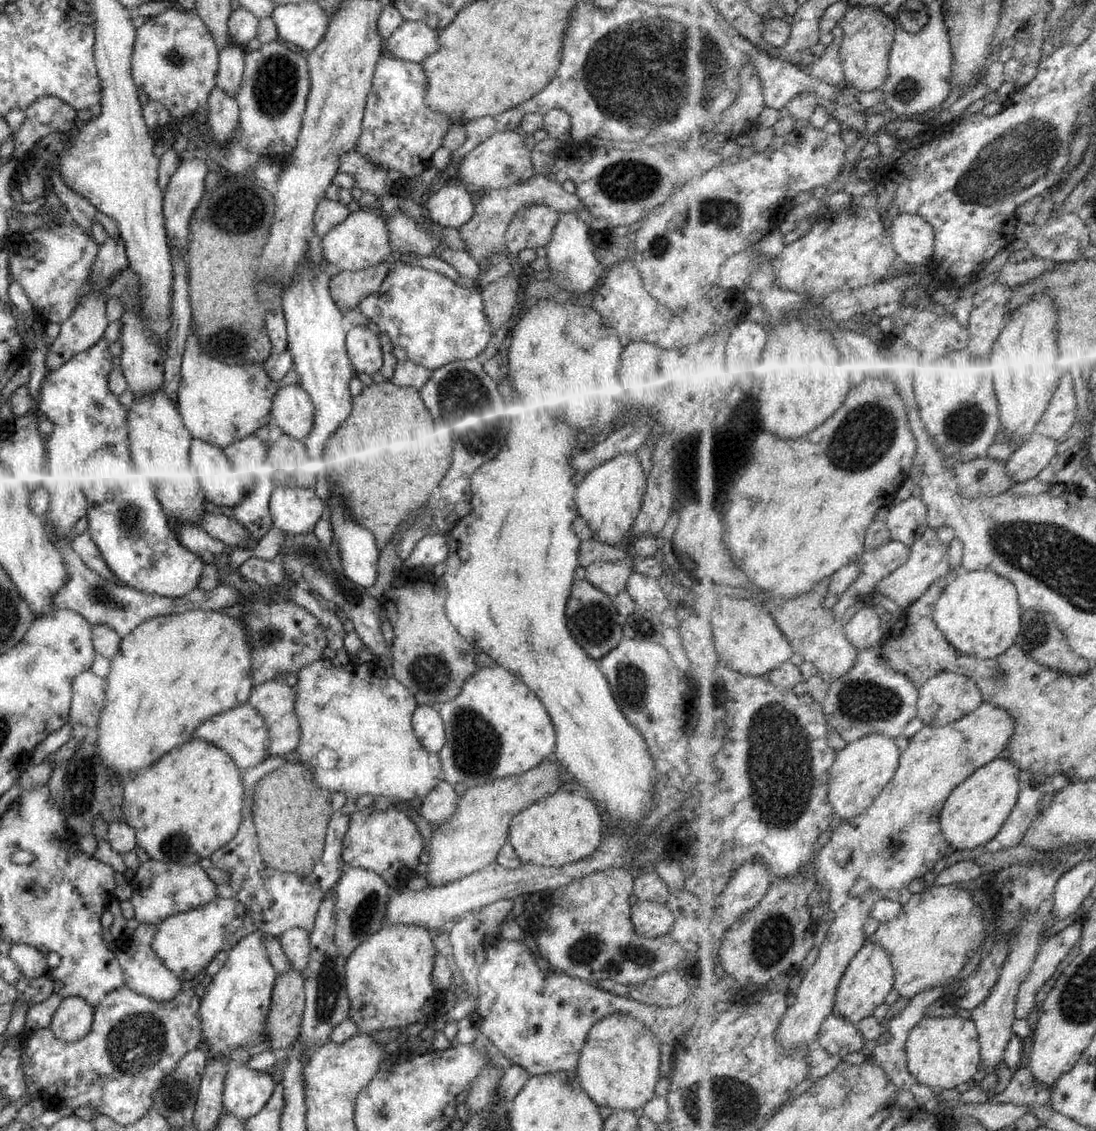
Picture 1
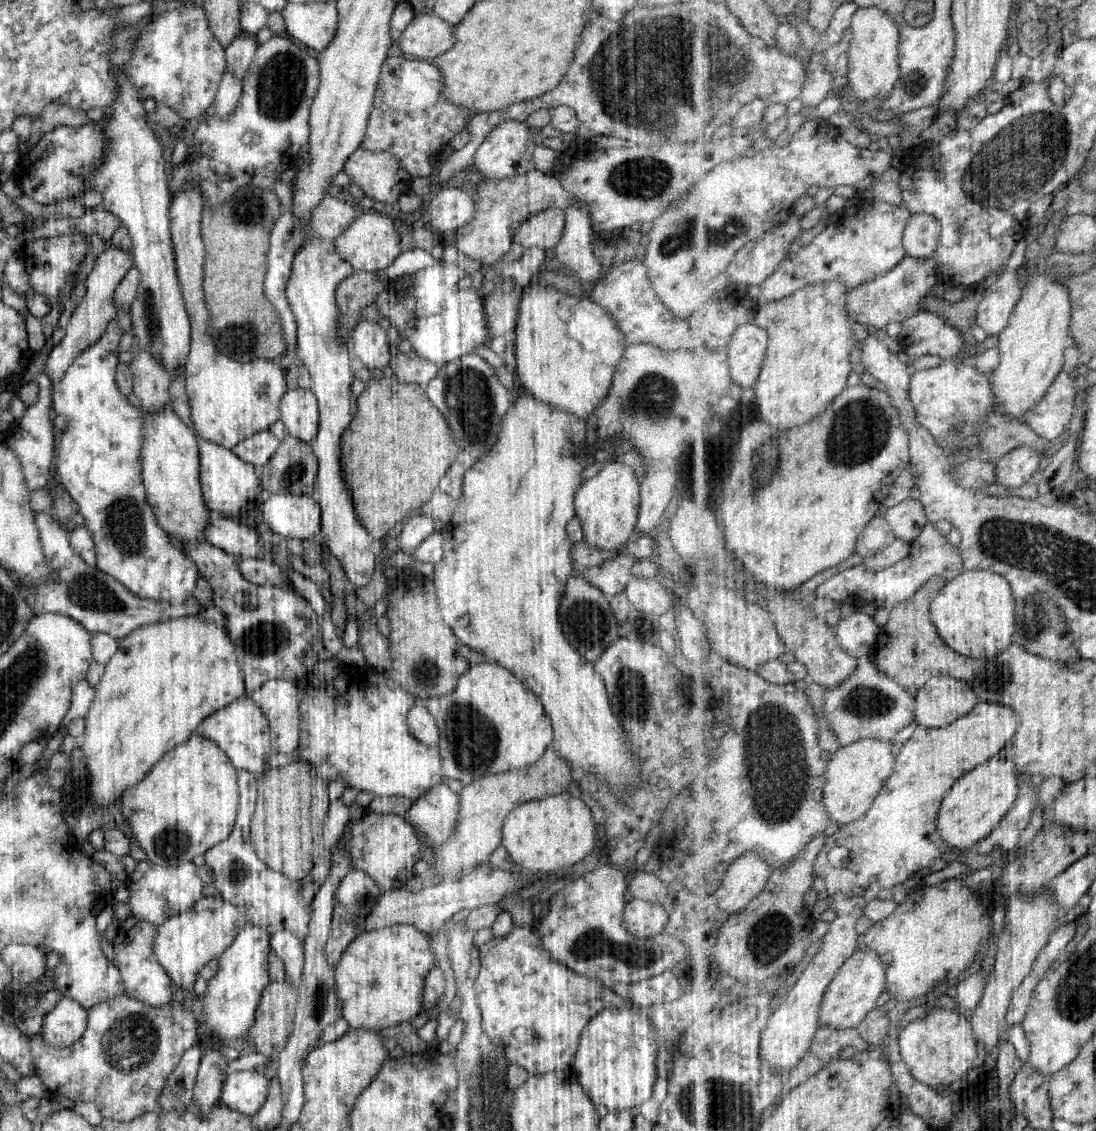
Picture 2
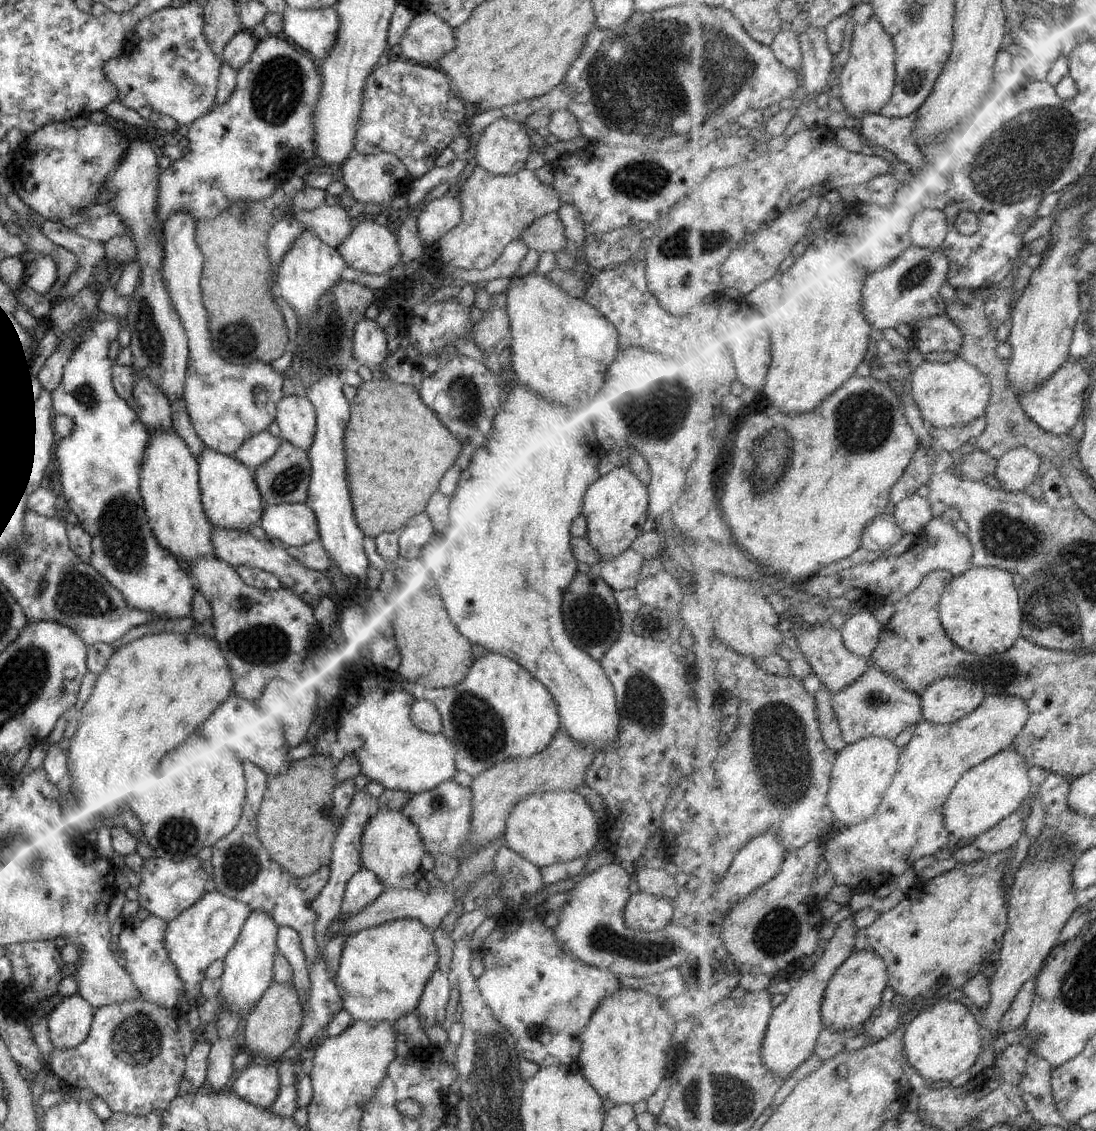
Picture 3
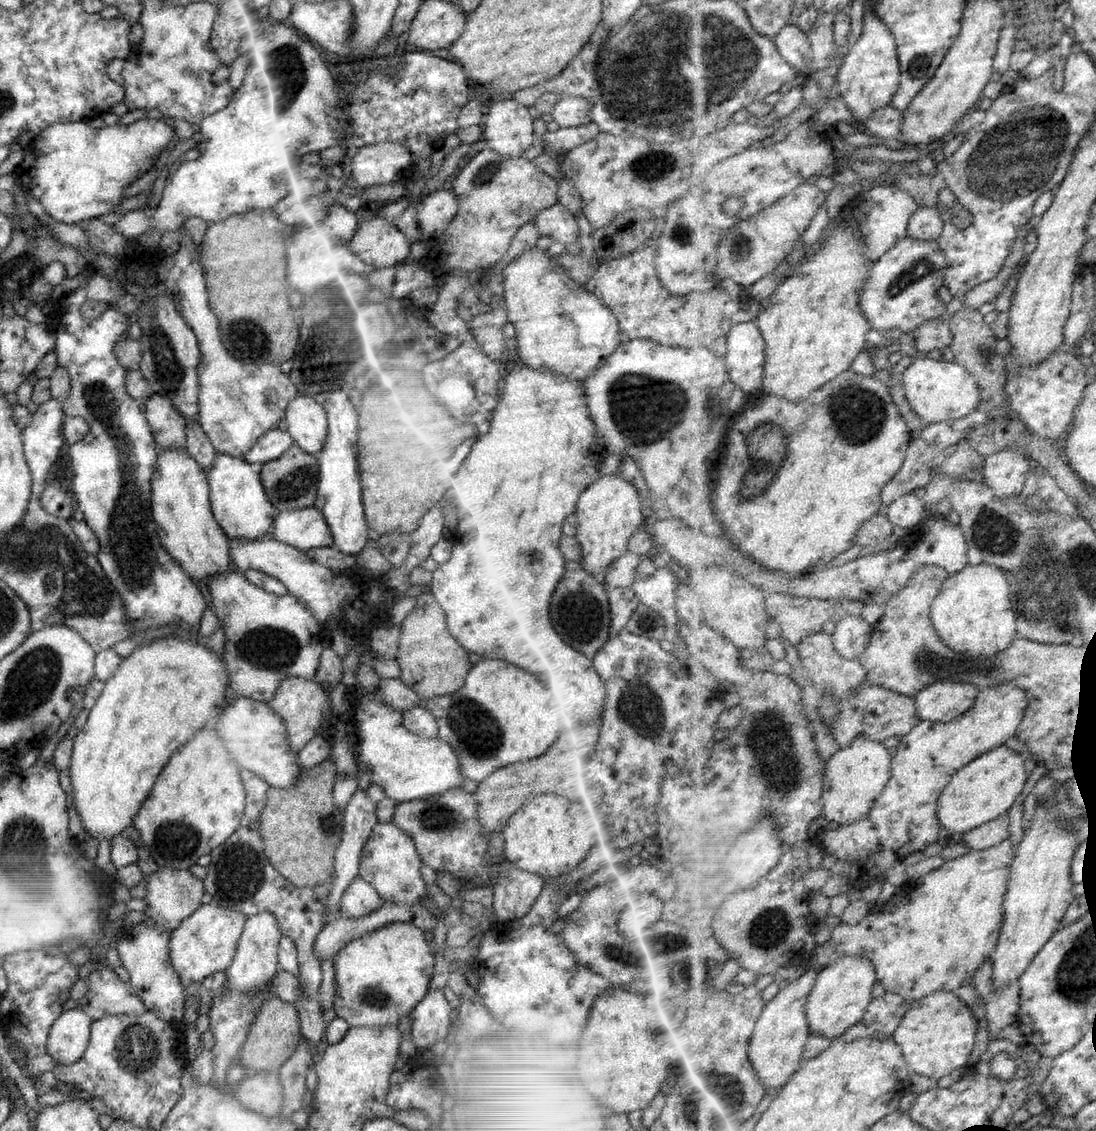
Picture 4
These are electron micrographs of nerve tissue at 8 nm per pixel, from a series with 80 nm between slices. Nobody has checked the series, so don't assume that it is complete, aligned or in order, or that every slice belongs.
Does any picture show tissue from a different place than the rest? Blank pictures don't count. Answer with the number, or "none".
none

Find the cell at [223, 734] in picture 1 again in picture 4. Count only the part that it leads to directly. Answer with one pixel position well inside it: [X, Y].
[257, 739]

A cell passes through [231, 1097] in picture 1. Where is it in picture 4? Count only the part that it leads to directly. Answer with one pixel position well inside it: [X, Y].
[260, 1093]

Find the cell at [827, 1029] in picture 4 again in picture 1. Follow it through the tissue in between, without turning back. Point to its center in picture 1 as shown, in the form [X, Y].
[870, 978]

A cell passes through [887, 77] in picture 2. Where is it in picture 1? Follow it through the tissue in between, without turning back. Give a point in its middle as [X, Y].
[869, 36]

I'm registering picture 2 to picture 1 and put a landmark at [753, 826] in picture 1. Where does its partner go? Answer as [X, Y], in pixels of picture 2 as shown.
[747, 827]

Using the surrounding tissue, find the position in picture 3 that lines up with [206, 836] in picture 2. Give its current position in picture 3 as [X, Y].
[211, 832]

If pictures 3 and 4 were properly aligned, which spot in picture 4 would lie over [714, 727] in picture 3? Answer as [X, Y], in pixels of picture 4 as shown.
[706, 725]

